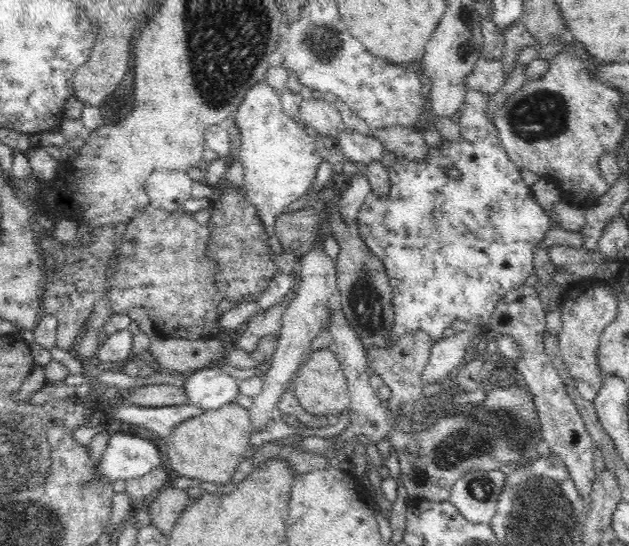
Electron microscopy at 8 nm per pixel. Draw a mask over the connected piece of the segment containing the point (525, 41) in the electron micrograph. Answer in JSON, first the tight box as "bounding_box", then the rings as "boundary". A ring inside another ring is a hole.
{"bounding_box":[500,19,538,75],"boundary":[[[520,19],[503,29],[503,36],[505,42],[500,62],[504,66],[505,75],[509,75],[515,67],[516,57],[519,55],[520,50],[526,45],[538,47],[538,40],[524,26],[524,22],[520,22]]]}

